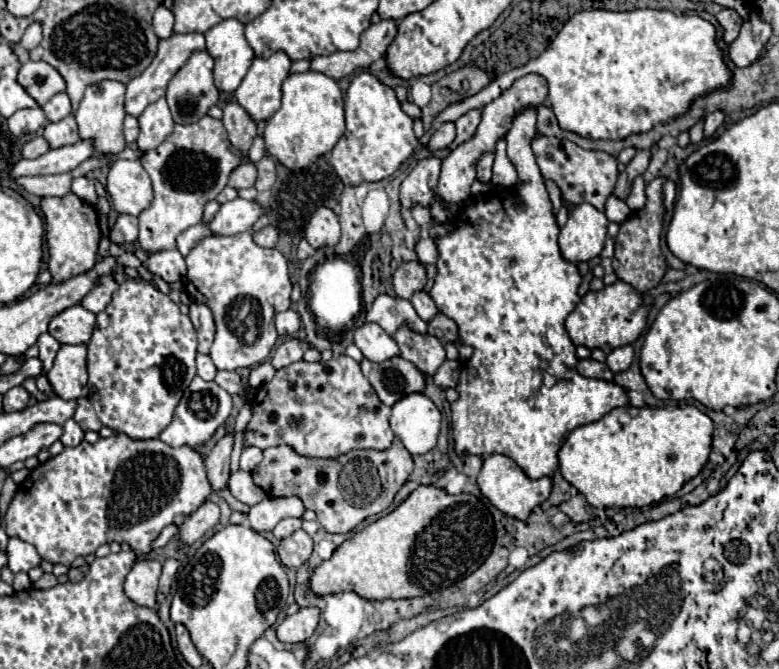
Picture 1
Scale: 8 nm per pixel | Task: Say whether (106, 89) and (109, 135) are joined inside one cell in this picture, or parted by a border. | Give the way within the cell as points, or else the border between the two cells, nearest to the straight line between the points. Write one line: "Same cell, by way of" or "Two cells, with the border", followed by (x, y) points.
Same cell, by way of (109, 112)

